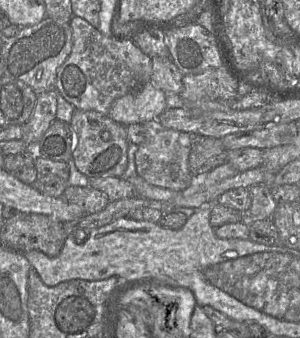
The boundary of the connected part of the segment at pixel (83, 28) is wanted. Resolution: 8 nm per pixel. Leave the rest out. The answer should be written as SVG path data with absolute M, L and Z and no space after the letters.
M72 16L72 50L57 70L56 90L79 110L93 110L108 115L111 104L133 91L137 91L152 75L152 58L144 53L133 40L116 40L106 36L85 19Z

